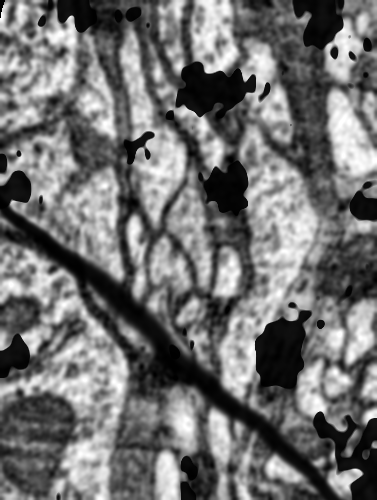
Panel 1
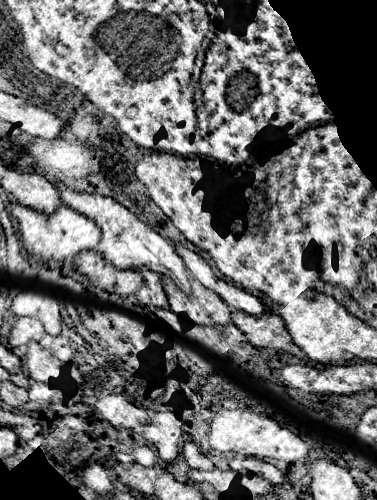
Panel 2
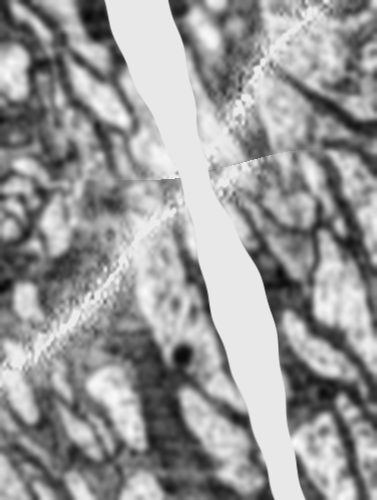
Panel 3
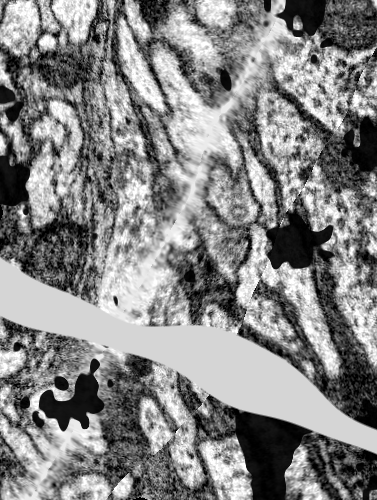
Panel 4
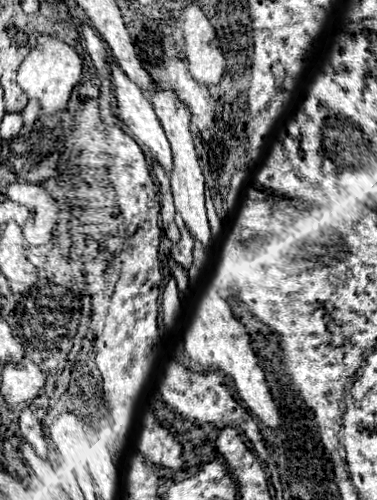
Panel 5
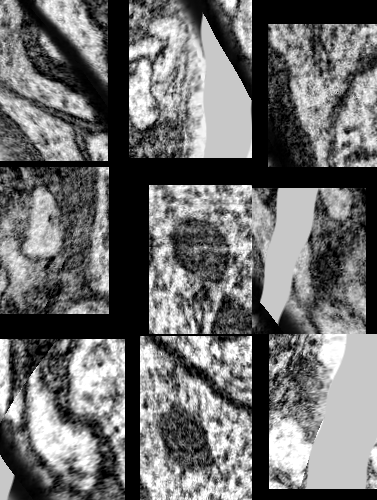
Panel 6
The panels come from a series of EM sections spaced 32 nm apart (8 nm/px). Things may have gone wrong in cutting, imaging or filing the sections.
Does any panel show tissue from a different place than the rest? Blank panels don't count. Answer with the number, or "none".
none

